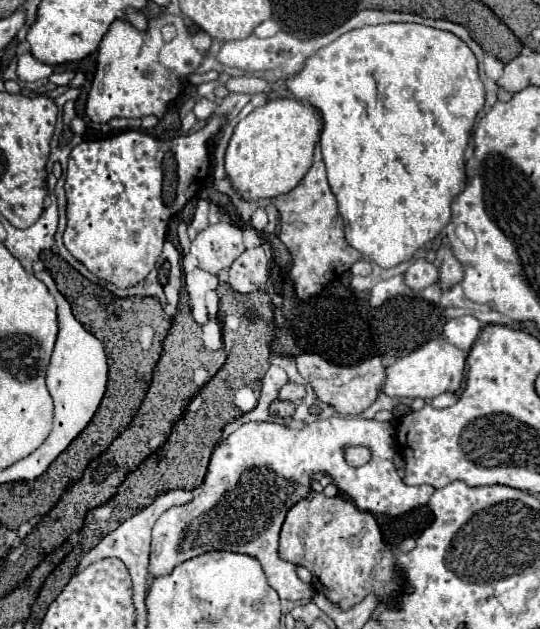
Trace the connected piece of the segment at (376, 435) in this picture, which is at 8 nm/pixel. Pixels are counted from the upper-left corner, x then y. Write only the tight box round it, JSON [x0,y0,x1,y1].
[150,416,434,600]

